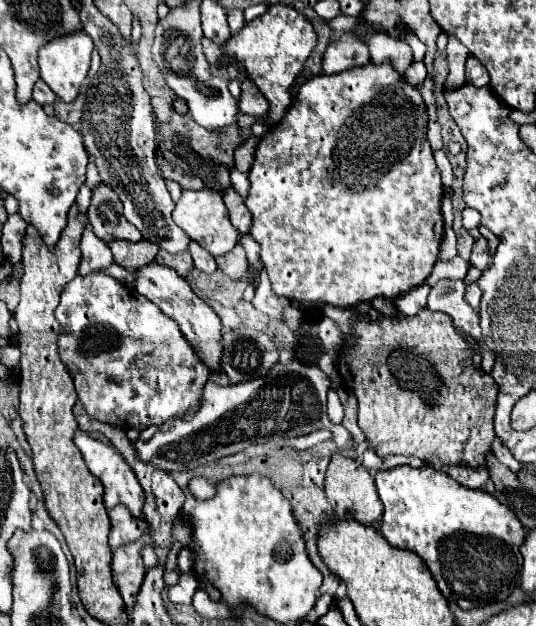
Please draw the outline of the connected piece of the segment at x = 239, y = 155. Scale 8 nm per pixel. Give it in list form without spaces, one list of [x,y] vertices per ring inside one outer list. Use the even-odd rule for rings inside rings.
[[[252,137],[252,139],[248,139],[242,147],[238,147],[238,149],[234,151],[234,167],[236,167],[240,173],[248,173],[252,161],[254,161],[256,143],[258,143],[258,139]]]

